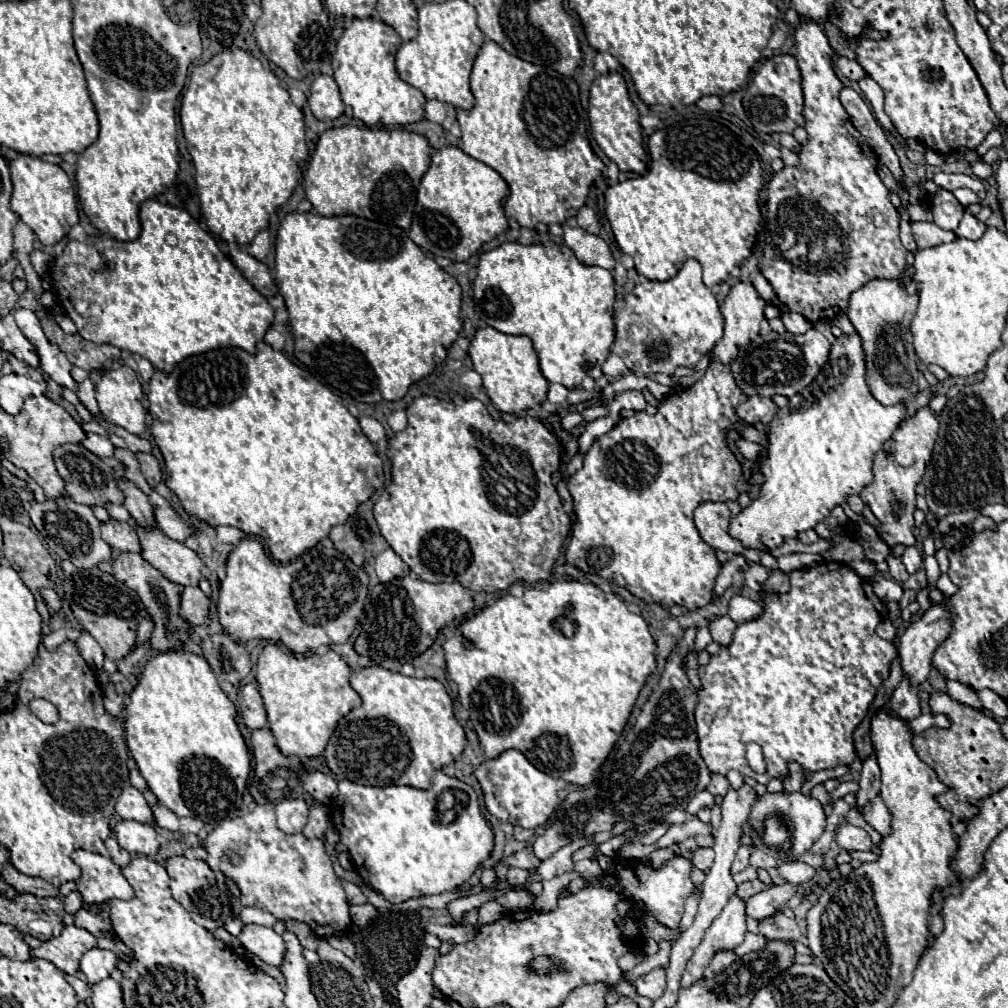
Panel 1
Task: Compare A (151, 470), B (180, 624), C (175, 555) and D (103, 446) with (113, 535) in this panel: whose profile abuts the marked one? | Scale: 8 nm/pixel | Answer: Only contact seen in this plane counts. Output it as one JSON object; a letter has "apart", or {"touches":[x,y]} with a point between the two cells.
{"A":"apart","B":{"touches":[128,551]},"C":{"touches":[138,538]},"D":"apart"}

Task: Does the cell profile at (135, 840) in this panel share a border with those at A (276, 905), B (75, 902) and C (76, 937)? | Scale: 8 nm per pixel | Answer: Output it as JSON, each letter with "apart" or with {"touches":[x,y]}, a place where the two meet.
{"A":"apart","B":"apart","C":"apart"}

